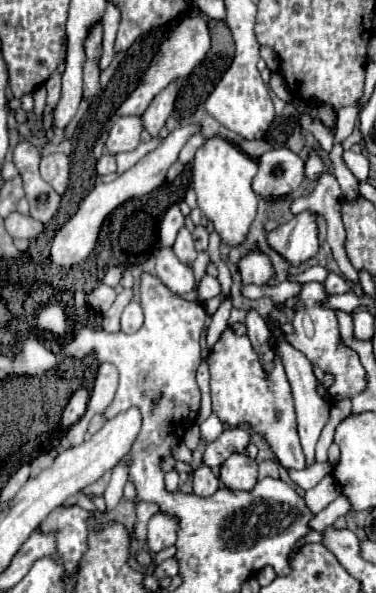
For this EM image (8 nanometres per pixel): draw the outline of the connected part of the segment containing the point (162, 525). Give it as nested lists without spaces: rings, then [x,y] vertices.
[[[155,514],[149,520],[147,538],[149,538],[151,552],[159,552],[159,550],[175,544],[177,542],[177,520],[173,520],[173,516]]]

